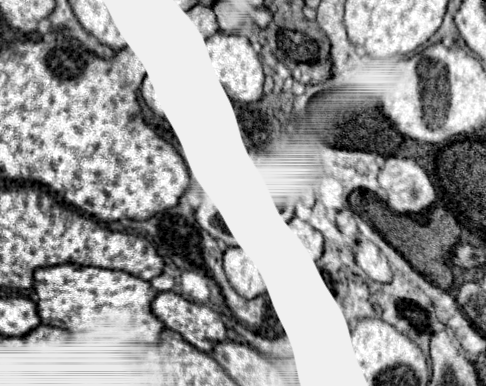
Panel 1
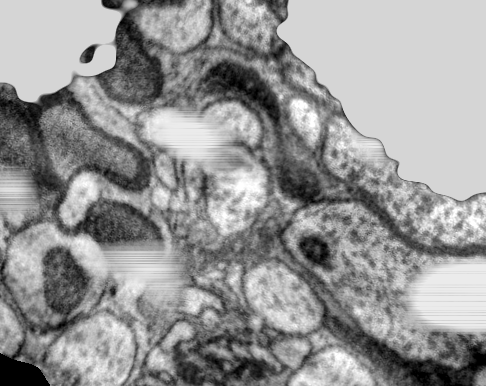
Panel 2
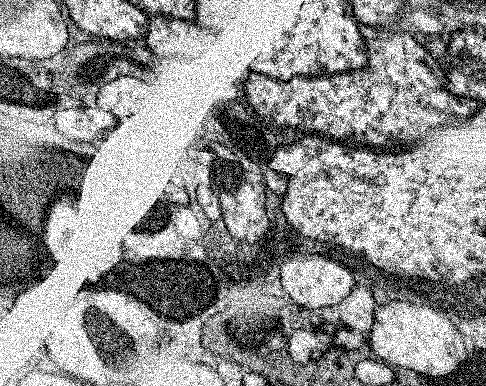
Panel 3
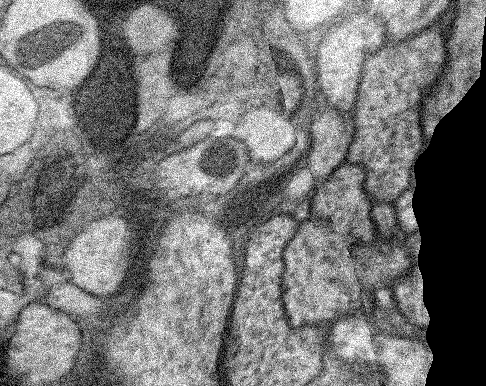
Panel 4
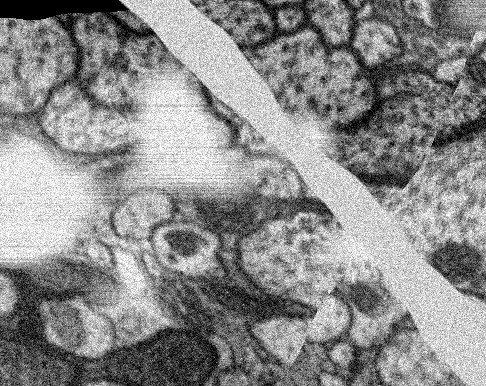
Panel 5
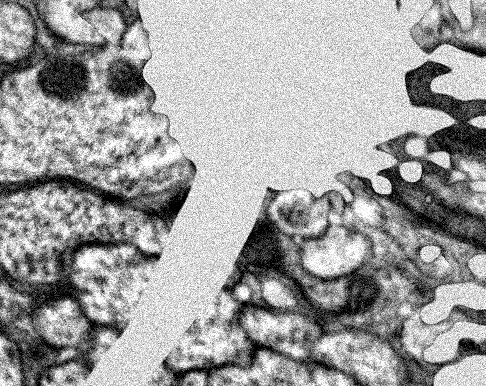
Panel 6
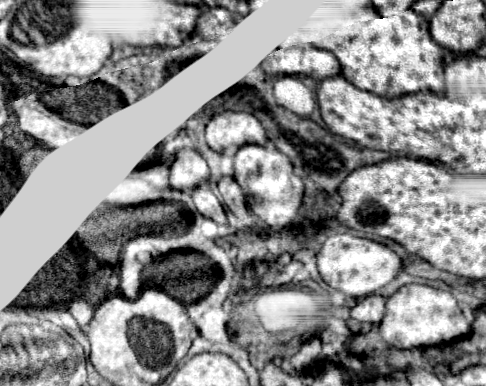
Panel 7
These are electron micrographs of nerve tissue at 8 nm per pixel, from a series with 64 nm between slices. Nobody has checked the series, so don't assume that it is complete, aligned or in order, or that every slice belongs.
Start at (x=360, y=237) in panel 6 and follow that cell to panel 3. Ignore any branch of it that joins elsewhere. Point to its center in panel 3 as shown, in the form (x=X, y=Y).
(x=130, y=95)

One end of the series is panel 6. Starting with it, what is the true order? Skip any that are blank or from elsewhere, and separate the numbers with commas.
6, 5, 1, 4, 3, 2, 7

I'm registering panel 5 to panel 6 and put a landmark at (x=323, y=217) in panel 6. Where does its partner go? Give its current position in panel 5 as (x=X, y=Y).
(x=156, y=243)

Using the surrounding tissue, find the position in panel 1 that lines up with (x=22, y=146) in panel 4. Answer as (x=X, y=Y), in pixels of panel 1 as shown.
(x=345, y=30)

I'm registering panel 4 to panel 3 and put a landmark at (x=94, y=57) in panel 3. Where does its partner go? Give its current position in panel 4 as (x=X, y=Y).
(x=291, y=64)

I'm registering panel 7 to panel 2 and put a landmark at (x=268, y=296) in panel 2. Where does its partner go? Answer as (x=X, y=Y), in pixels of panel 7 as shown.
(x=341, y=271)

